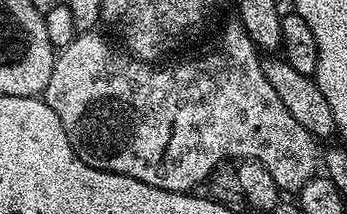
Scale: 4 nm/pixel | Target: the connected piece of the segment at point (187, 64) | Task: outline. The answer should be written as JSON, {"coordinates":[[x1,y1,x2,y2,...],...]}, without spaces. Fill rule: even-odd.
{"coordinates":[[231,19,231,22,224,27,223,34,219,37,219,46,208,57,195,57,192,61,179,61,176,65,163,65,167,63,140,61,139,58,131,56,130,52,122,52,118,53,99,34,99,31,92,31,75,36,73,43,69,43,69,47,58,50,53,63,53,75,49,75,45,100,49,107,53,107,57,119,61,119,61,127,65,127,65,135,73,147,73,151,81,159,81,163,89,163,89,167,101,171,141,179,141,183,149,183,149,187,157,187,170,193,186,193,194,190,196,188,194,185,199,185,202,181,203,185,227,161,227,156,245,161,260,161,265,167,265,171,269,171,269,175,273,175,273,183,277,183,277,187,287,195,298,194,299,189,305,187,305,183,309,183,311,177,316,176,317,166,321,161,320,150,318,148,315,150,317,139,313,135,309,135,309,131,305,131,305,127,301,127,301,123,297,123,297,119,293,119,293,115,289,115,285,103,281,103,277,91,273,91,269,79,265,79,260,50,256,49,255,44,251,42,245,27,238,19]]}

